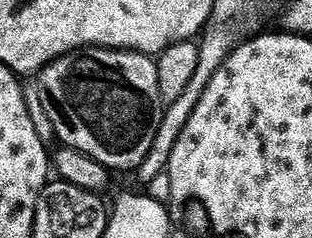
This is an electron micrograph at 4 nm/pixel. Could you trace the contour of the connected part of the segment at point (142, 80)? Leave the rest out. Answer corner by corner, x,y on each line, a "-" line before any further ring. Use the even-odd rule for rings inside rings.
91,47
76,53
66,53
63,57
57,57
51,65
47,65
41,73
37,74
36,84
40,91
40,100
44,102
44,111
48,119
52,119
52,127
56,127
56,135
59,142
67,149
75,149
100,163
106,169
117,171
117,169
137,170
144,163
144,155
152,151
152,139
156,139
156,131
160,131
160,123
164,106
160,99
160,79
158,78
158,62
153,56
144,53
131,53
128,49
100,49

